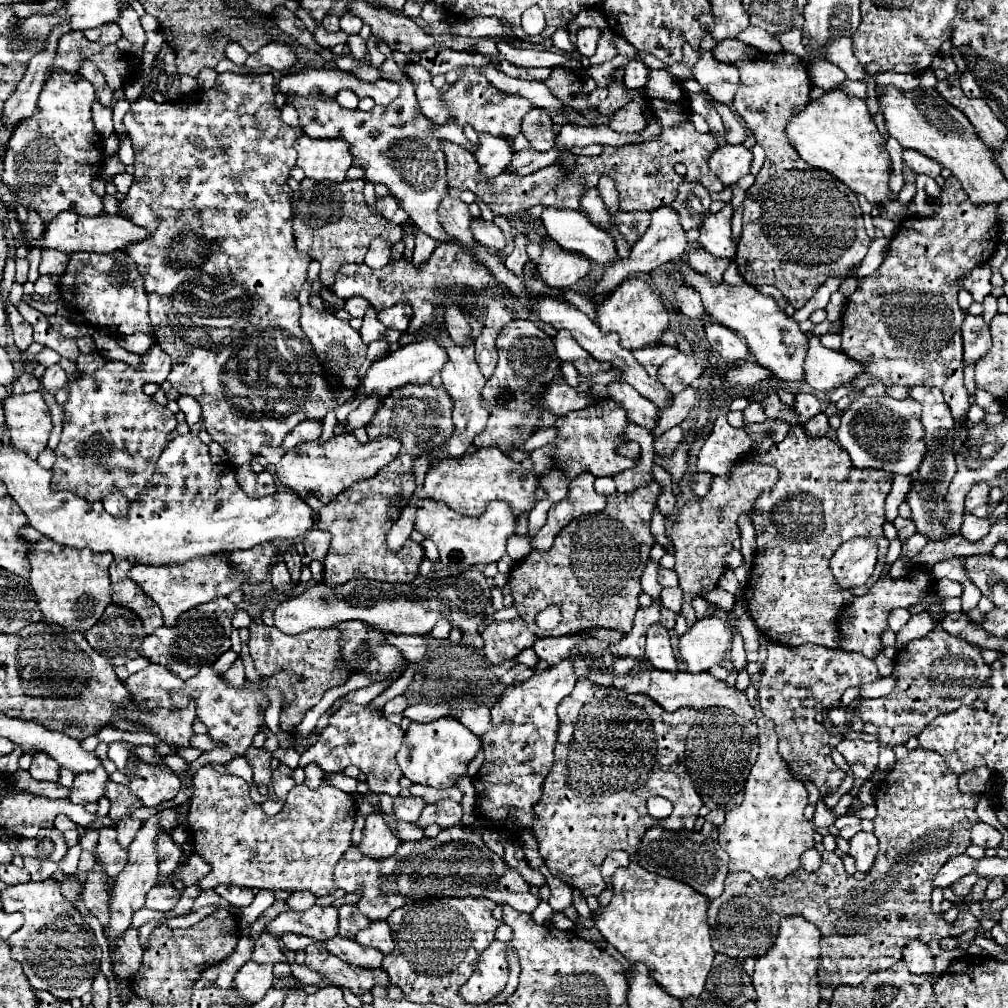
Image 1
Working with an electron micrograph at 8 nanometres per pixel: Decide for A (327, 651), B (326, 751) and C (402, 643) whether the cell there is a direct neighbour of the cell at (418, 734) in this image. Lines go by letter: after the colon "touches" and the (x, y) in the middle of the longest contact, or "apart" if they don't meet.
A: apart
B: touches (397, 753)
C: apart

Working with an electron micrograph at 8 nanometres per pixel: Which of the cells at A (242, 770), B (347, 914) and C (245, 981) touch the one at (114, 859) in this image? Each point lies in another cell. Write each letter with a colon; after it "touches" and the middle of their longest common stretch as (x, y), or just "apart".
A: apart
B: apart
C: apart

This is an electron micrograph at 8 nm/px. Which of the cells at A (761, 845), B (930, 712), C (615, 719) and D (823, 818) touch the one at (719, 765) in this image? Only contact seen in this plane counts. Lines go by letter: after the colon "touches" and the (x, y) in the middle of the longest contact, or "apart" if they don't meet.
A: touches (744, 786)
B: apart
C: touches (684, 758)
D: apart

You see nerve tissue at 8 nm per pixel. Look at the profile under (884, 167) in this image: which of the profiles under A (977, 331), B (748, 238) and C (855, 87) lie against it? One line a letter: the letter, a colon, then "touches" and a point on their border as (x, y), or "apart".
A: apart
B: touches (805, 161)
C: touches (850, 94)

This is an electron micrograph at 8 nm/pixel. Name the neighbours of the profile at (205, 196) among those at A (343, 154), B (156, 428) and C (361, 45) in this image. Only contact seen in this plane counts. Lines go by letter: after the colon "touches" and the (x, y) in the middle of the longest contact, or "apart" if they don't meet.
A: touches (295, 149)
B: touches (166, 355)
C: apart

